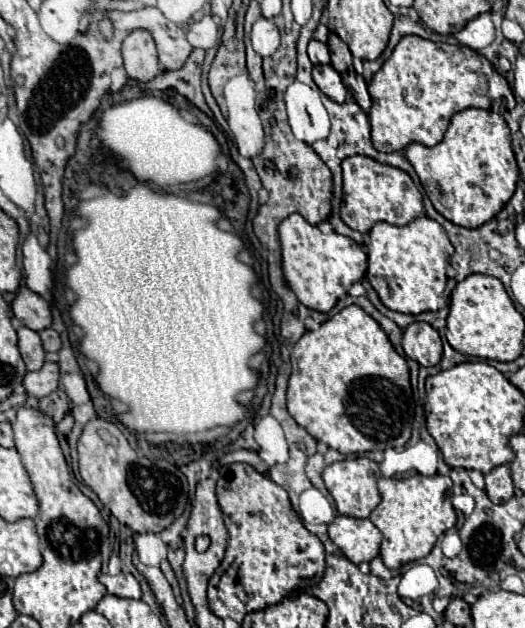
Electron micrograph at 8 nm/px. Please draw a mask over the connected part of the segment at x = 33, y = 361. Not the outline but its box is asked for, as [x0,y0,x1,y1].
[17,326,45,370]

